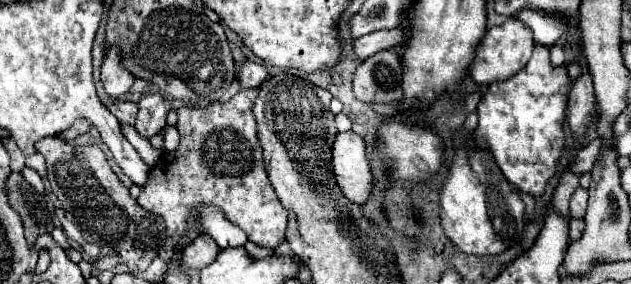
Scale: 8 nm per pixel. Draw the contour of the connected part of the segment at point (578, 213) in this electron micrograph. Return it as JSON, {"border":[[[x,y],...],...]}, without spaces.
{"border":[[[576,188],[576,192],[570,198],[570,208],[572,208],[570,214],[572,214],[572,218],[584,218],[586,206],[588,206],[588,192],[584,188]]]}

